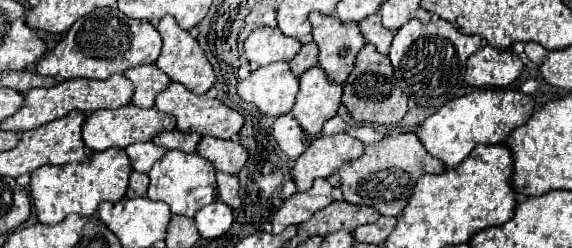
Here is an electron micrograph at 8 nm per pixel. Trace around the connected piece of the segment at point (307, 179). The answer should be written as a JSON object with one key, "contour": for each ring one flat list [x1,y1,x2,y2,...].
{"contour":[[348,133,316,137,292,167,296,191,308,191,316,177,328,177,336,173,340,165,358,159,362,153,364,143,350,137]]}

